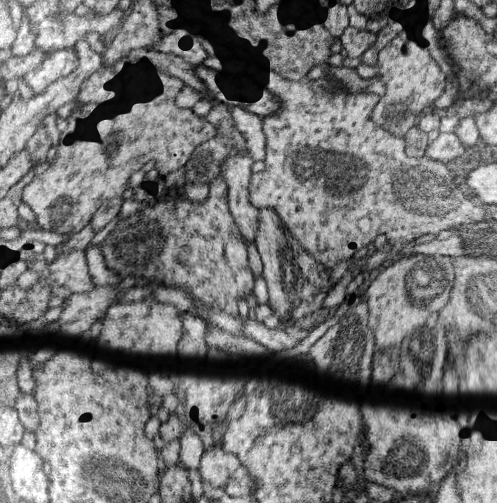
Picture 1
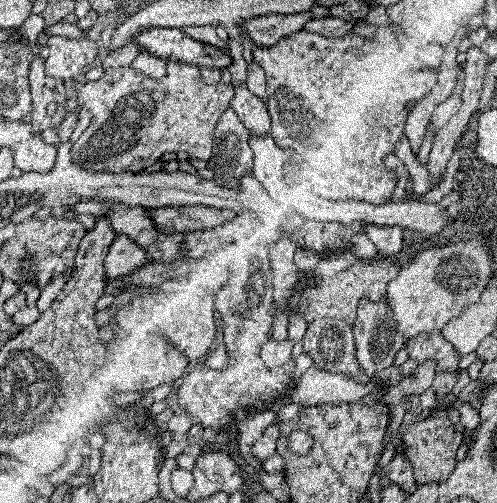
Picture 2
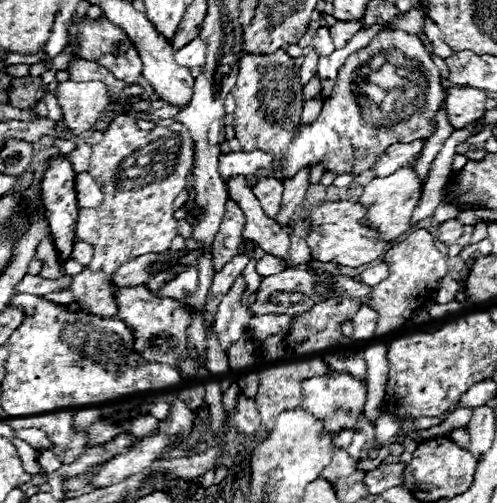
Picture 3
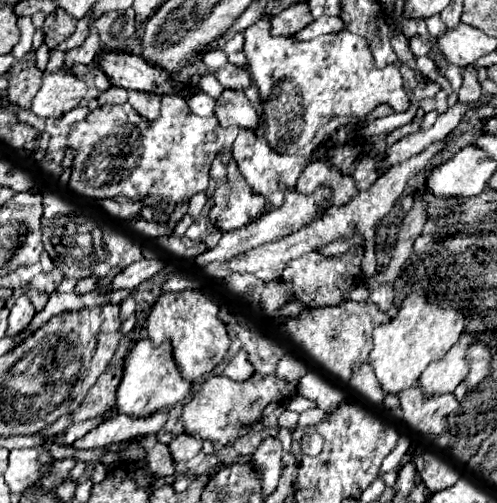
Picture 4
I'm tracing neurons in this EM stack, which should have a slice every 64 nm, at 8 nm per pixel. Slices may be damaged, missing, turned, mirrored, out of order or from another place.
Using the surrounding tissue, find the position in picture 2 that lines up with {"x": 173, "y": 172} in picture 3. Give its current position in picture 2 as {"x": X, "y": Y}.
{"x": 131, "y": 150}

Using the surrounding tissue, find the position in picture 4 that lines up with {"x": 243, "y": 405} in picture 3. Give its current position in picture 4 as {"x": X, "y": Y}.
{"x": 371, "y": 278}

